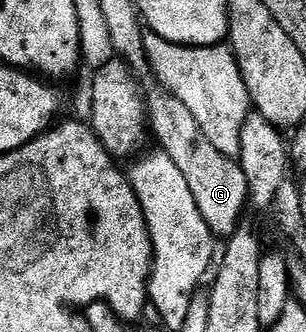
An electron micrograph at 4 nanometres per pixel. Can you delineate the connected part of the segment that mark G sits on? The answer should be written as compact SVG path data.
M153 84L149 94L143 98L147 111L147 126L157 137L156 145L165 151L171 160L183 172L188 186L191 188L191 196L195 196L195 204L199 207L200 215L207 221L214 237L228 238L237 232L243 212L250 205L249 181L243 172L240 161L236 158L223 156L207 136L199 128L199 120L191 116L187 106L175 95L169 93L164 86Z

